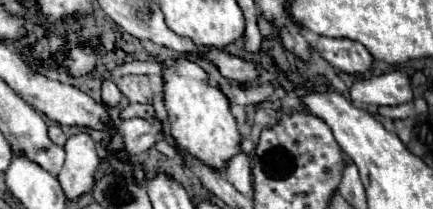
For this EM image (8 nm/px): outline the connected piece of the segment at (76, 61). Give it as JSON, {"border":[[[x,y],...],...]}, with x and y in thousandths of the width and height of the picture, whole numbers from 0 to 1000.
{"border":[[[199,220],[166,230],[148,278],[148,325],[162,364],[194,364],[194,354],[212,344],[217,316],[222,316],[222,268]]]}

